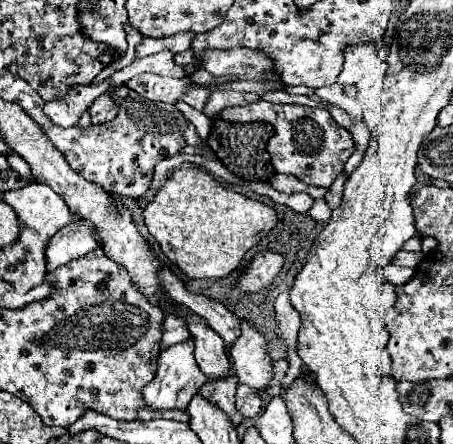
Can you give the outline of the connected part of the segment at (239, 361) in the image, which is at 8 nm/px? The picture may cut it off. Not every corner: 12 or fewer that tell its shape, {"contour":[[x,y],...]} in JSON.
{"contour":[[241,321],[229,357],[239,383],[261,391],[273,379],[267,339]]}

